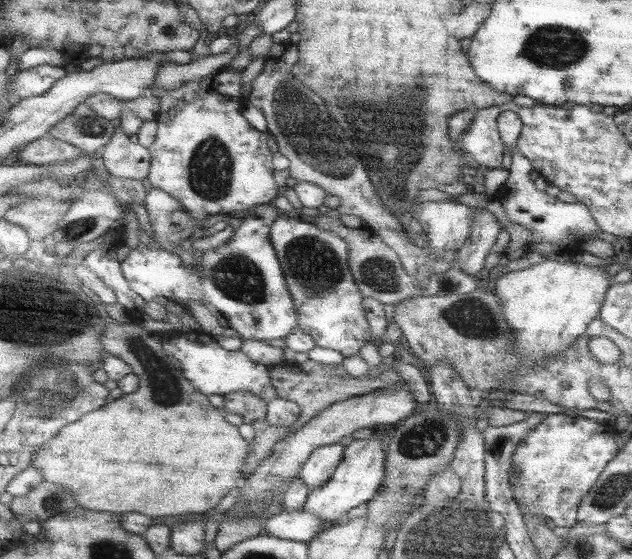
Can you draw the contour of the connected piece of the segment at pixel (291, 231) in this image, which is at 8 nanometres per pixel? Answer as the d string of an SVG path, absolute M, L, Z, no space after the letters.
M295 212L273 224L273 246L283 266L289 294L297 304L299 330L307 332L317 348L337 350L345 358L351 358L359 356L365 344L379 346L383 342L383 338L371 332L365 308L361 306L365 294L361 294L361 286L357 286L357 278L349 268L349 242L345 238L301 222Z

